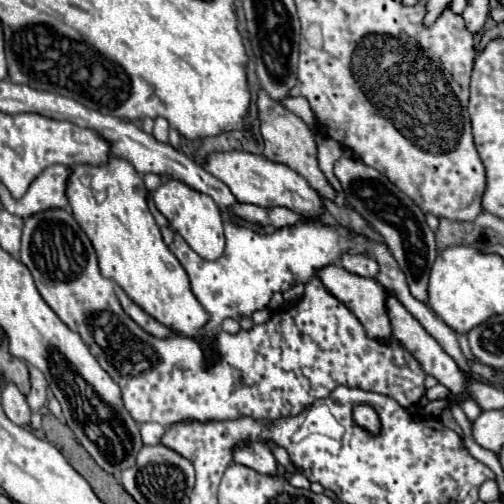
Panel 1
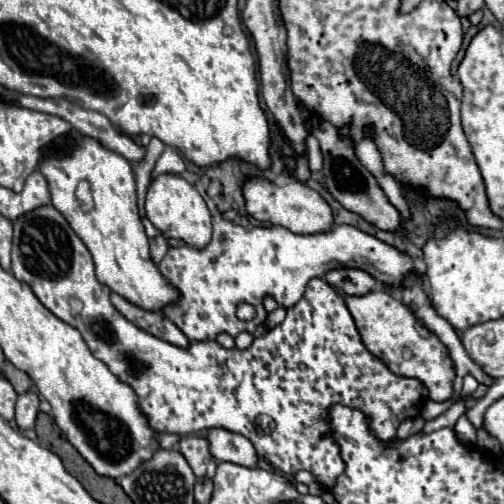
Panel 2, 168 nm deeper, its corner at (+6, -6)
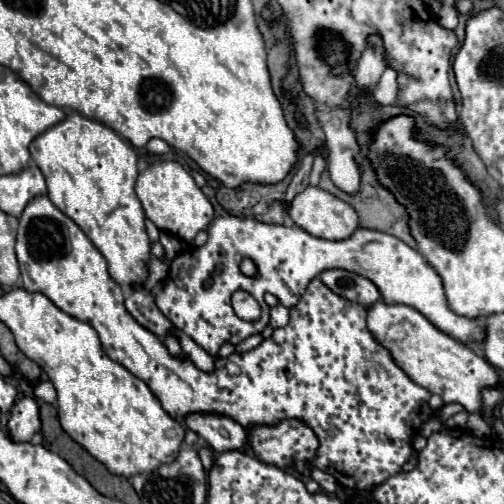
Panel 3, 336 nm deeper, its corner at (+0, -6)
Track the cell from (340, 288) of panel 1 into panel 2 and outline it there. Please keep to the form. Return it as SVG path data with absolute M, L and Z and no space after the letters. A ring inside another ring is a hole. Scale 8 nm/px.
M374 289L362 297L346 295L344 299L356 321L362 343L370 353L382 359L392 373L400 377L418 379L422 385L428 387L432 401L446 401L452 397L456 371L450 353L446 345L430 329L426 329L426 325L414 315L408 305L404 305L400 299L394 299L384 289Z

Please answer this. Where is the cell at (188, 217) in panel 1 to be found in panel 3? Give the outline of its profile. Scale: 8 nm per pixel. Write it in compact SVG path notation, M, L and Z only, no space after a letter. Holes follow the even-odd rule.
M160 161L148 165L136 181L136 195L142 201L146 217L160 229L190 243L198 231L206 231L214 219L214 207L200 191L190 173L176 161Z

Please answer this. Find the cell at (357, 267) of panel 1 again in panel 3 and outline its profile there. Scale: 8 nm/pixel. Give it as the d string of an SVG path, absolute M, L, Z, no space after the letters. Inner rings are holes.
M328 269L328 271L320 273L320 279L336 295L356 301L364 307L370 307L372 303L376 303L380 299L378 287L370 279L366 279L358 273L350 273L344 269Z

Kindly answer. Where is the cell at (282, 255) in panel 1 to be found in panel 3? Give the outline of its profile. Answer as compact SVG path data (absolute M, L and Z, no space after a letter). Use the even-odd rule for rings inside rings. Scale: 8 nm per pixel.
M224 215L214 219L214 223L208 227L206 245L192 247L172 261L170 273L162 281L158 303L162 313L176 327L180 327L200 347L204 347L204 351L216 357L224 341L238 345L250 335L262 333L262 329L269 324L270 307L264 303L264 293L270 291L280 299L284 307L292 309L316 275L326 269L346 269L370 279L380 289L386 303L402 303L414 307L436 327L460 339L462 343L482 341L484 329L476 323L476 319L460 317L448 307L442 279L422 259L424 257L404 241L374 229L356 229L348 239L328 241L314 237L296 225L266 225L252 217ZM246 257L252 259L258 267L256 277L248 277L240 271L240 263ZM240 289L248 291L260 304L261 316L256 323L238 319L232 309L230 297Z

